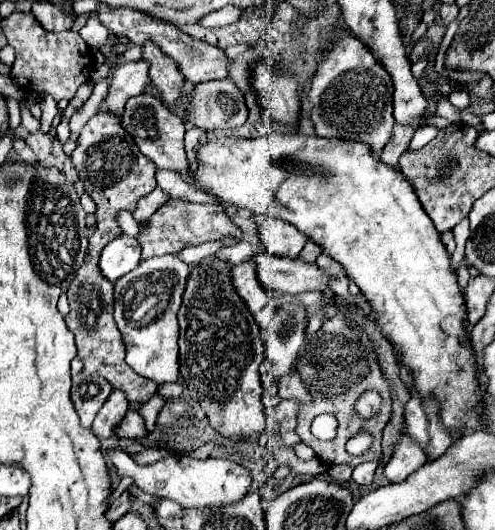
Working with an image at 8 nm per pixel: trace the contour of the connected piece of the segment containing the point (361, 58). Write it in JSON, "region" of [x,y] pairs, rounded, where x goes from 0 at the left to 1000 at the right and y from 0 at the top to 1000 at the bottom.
{"region":[[[689,55],[685,70],[673,70],[669,92],[657,100],[624,191],[632,194],[628,225],[640,255],[693,258],[745,270],[754,289],[766,289],[794,251],[794,206],[790,206],[790,142],[745,100],[745,92],[701,55]]]}

